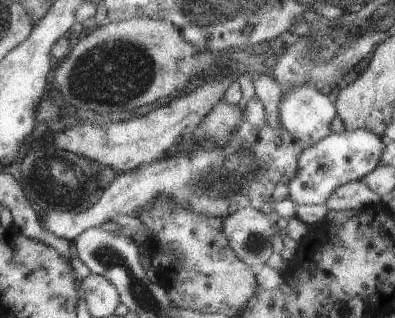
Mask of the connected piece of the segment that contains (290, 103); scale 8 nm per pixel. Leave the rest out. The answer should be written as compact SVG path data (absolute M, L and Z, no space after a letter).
M296 85L282 91L278 116L296 139L314 145L328 135L336 109L332 99L322 92Z

